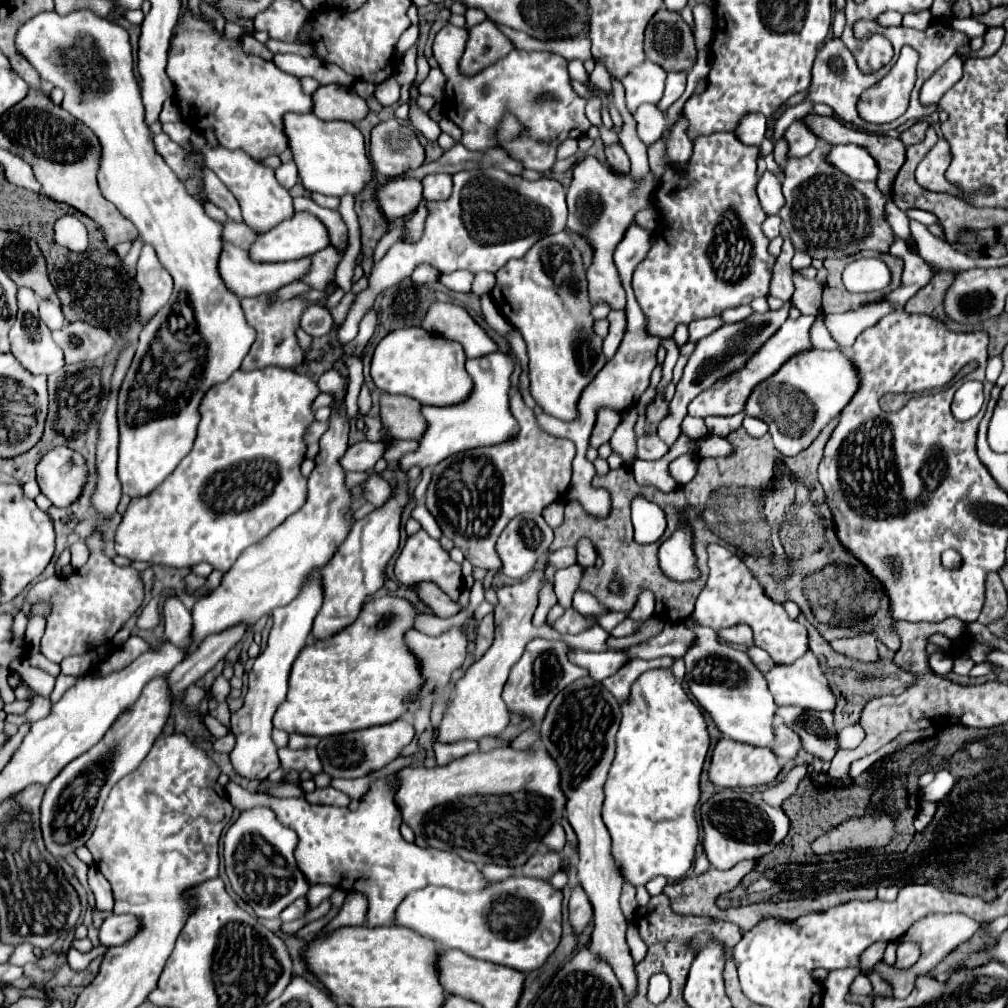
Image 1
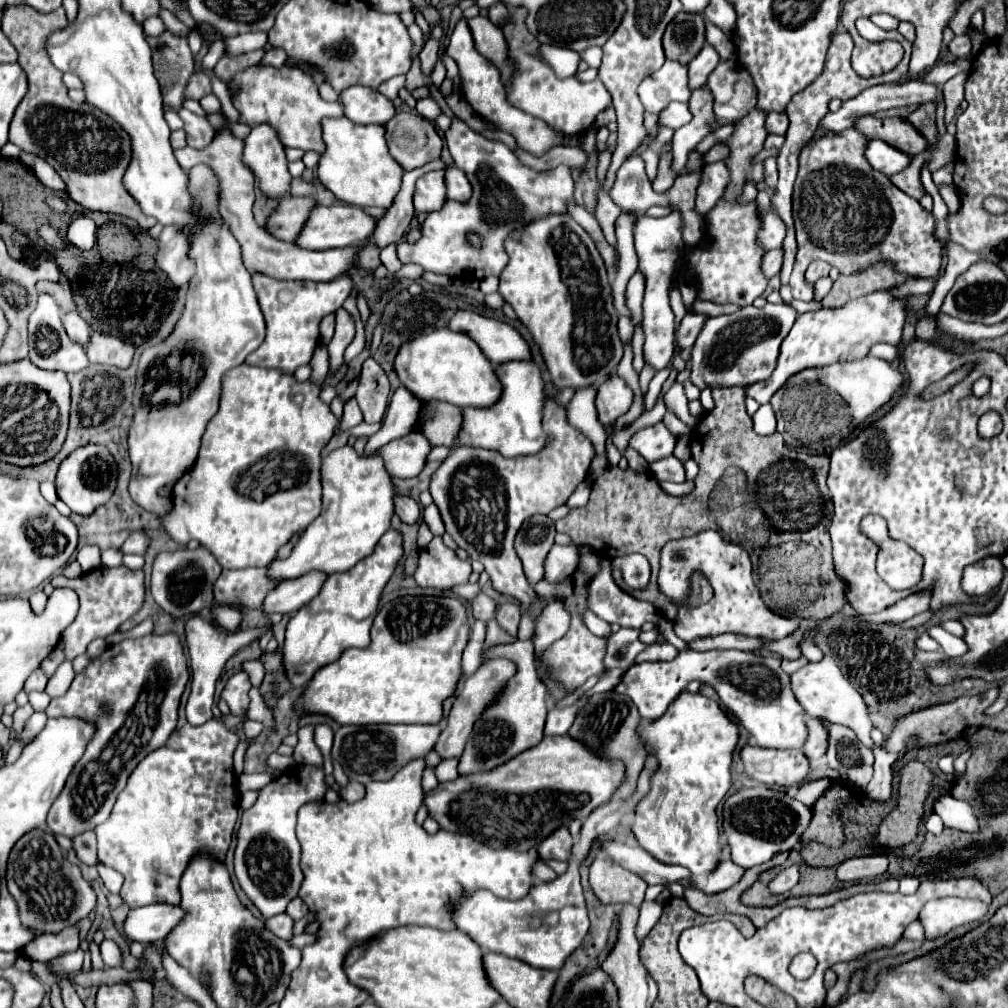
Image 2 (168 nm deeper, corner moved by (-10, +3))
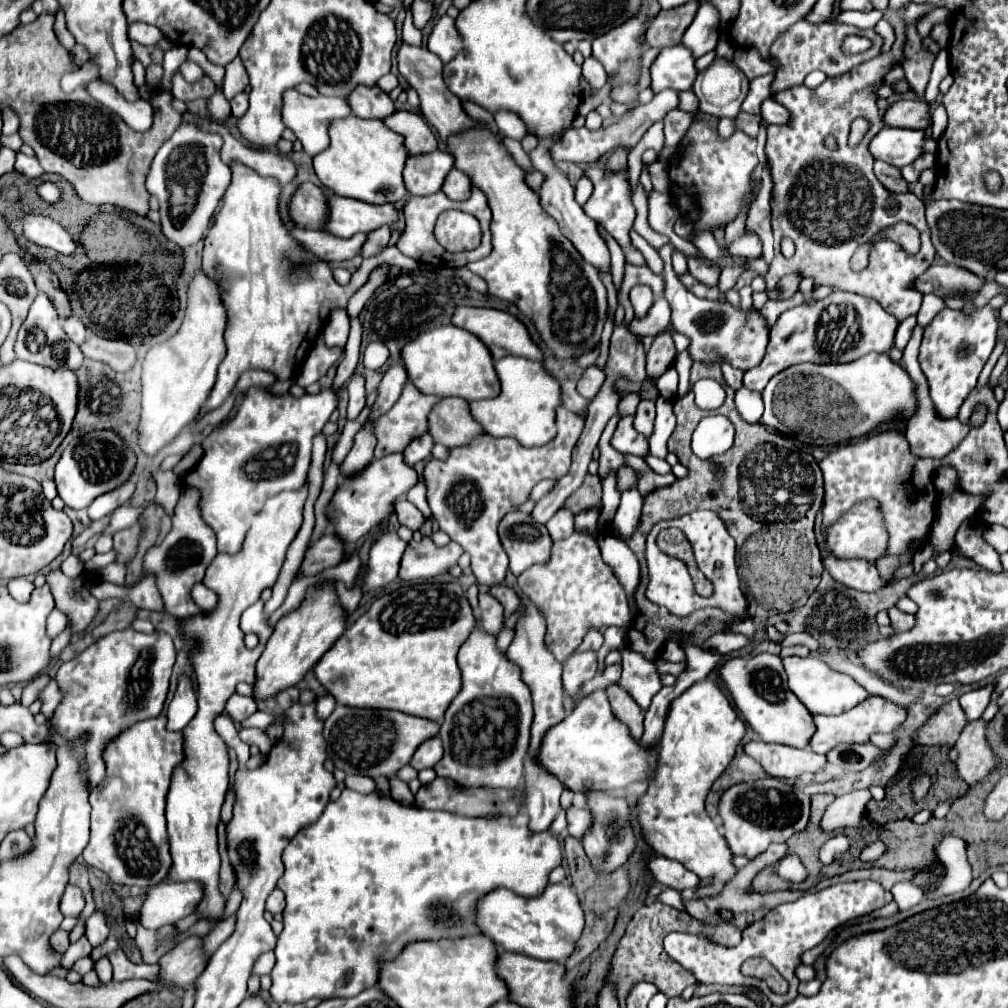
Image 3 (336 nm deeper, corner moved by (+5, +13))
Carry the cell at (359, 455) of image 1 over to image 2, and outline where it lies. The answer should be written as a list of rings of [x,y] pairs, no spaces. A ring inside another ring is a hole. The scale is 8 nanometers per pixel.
[[[410,431],[406,437],[400,437],[384,445],[380,449],[380,455],[386,463],[388,473],[400,479],[410,479],[424,469],[430,451],[432,451],[430,441],[422,433]]]

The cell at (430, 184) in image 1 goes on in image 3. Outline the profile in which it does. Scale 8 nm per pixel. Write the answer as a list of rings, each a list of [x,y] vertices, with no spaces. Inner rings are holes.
[[[451,169],[445,177],[445,183],[443,183],[443,189],[441,189],[449,199],[453,201],[463,201],[469,197],[469,191],[471,191],[471,181],[469,177],[459,171],[459,169]]]

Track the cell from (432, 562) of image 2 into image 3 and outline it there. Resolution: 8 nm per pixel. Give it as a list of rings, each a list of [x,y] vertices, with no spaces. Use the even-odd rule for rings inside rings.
[[[423,537],[419,543],[409,541],[401,559],[399,577],[405,581],[415,579],[417,582],[449,573],[449,569],[457,565],[461,555],[463,549],[453,541],[445,547],[437,547],[431,537]]]

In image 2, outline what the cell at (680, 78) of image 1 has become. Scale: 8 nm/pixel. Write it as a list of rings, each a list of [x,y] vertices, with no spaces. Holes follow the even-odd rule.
[[[706,41],[702,51],[692,59],[692,63],[688,63],[688,77],[690,77],[690,87],[698,89],[706,83],[708,75],[712,73],[712,69],[716,69],[716,65],[720,63],[720,55],[718,51]]]

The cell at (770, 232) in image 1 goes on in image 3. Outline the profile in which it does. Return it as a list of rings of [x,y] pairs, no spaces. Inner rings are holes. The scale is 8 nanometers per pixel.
[[[743,231],[741,237],[737,237],[729,245],[731,255],[743,255],[743,257],[759,257],[761,255],[761,239],[749,231]]]

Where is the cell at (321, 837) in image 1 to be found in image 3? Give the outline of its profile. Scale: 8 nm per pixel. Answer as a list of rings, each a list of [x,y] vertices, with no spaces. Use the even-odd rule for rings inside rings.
[[[381,777],[375,779],[377,789],[369,795],[361,795],[357,791],[351,789],[343,789],[341,797],[337,801],[329,801],[323,815],[303,827],[295,839],[285,847],[283,851],[283,863],[285,863],[285,873],[279,879],[279,889],[285,893],[287,897],[287,907],[283,911],[283,931],[279,935],[277,947],[275,947],[275,957],[277,963],[271,971],[271,979],[273,985],[269,989],[271,999],[279,1005],[283,1003],[305,1003],[309,999],[331,999],[331,997],[355,997],[359,995],[363,989],[369,989],[377,983],[377,971],[379,971],[379,959],[393,959],[401,947],[405,947],[405,943],[411,943],[415,939],[443,939],[443,937],[465,937],[471,933],[479,933],[479,929],[473,925],[473,903],[477,903],[477,899],[481,895],[485,895],[485,891],[493,891],[497,887],[505,887],[511,889],[515,893],[523,893],[523,895],[539,895],[545,885],[547,885],[547,877],[549,871],[561,865],[561,847],[559,841],[549,833],[541,833],[541,835],[533,835],[533,831],[529,831],[527,821],[529,817],[525,813],[513,817],[513,819],[477,819],[477,817],[461,817],[461,815],[453,815],[447,811],[423,811],[417,807],[405,807],[399,801],[395,801],[391,797],[391,789],[389,789],[389,779]]]

